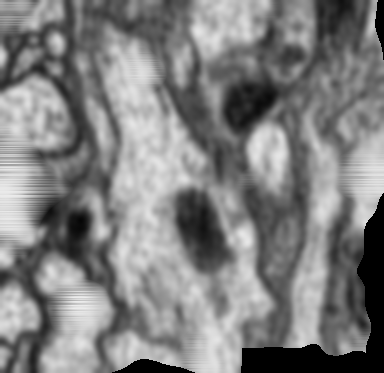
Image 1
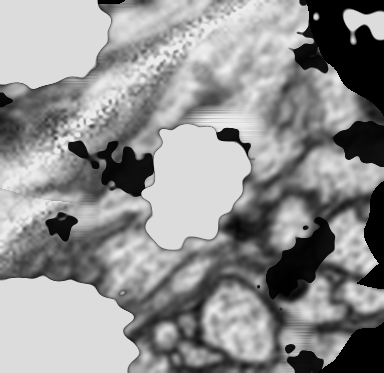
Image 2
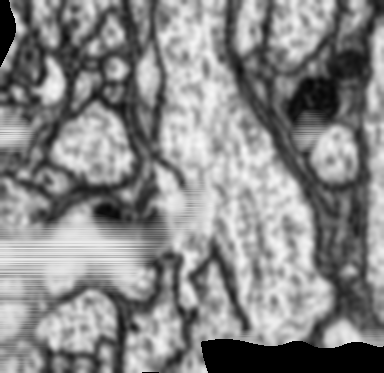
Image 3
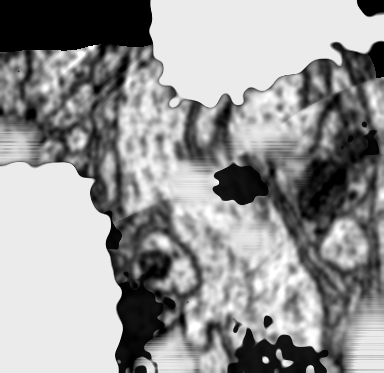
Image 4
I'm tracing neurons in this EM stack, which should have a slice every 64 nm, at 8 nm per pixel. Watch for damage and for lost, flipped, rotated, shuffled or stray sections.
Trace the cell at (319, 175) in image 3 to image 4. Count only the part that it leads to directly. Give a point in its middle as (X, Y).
(345, 246)

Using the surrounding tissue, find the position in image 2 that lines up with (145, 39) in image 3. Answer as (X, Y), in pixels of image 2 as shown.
(156, 301)

